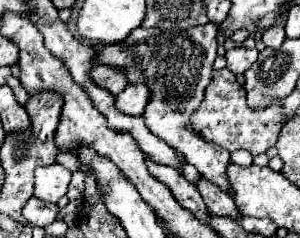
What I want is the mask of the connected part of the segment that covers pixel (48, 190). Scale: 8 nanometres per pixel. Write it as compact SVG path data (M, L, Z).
M61 164L35 170L35 196L45 202L59 202L69 188L71 172Z

